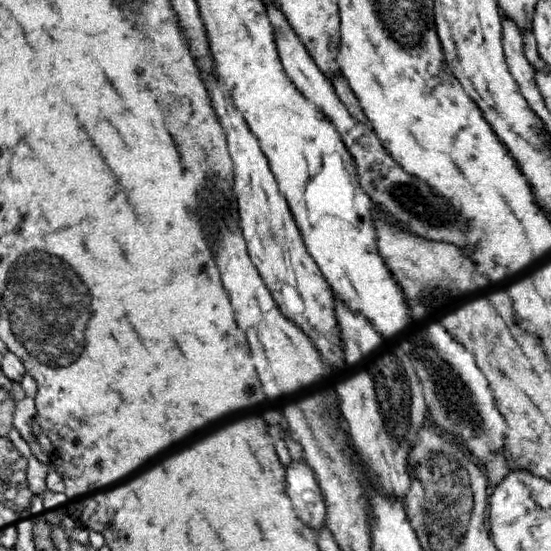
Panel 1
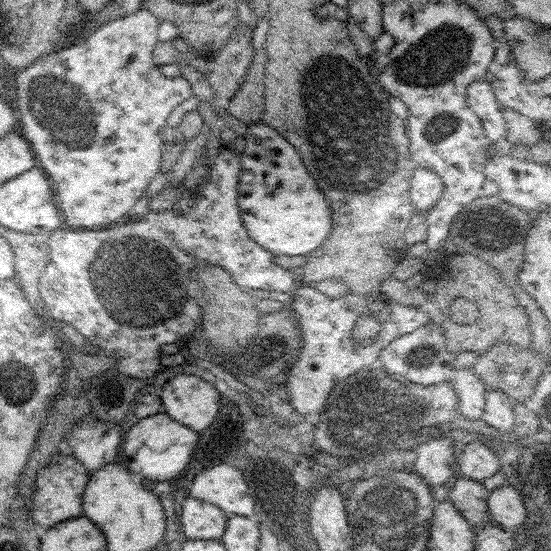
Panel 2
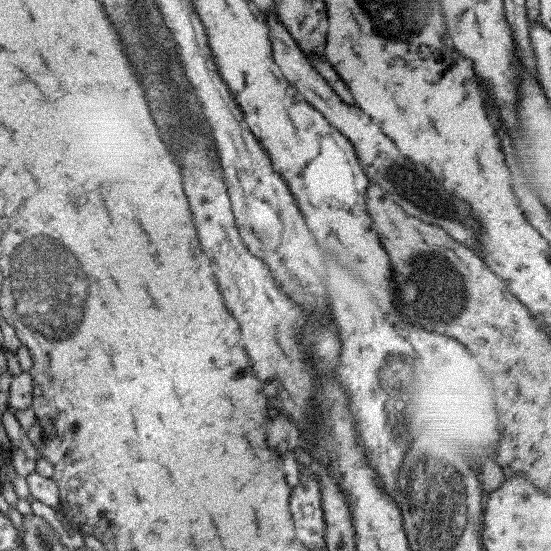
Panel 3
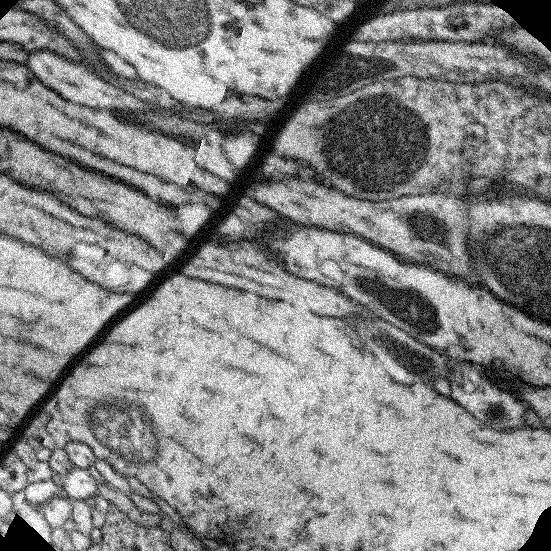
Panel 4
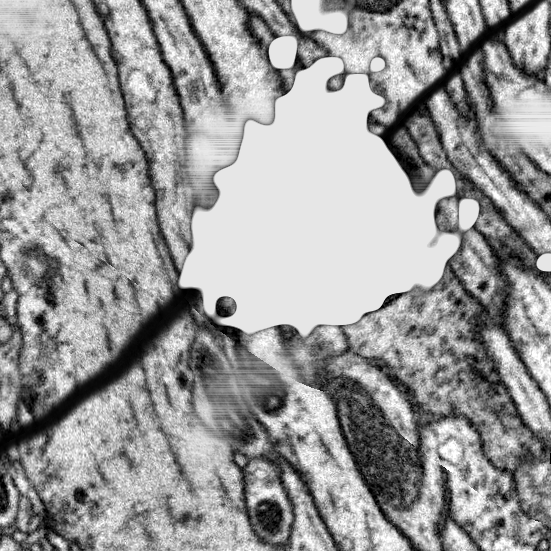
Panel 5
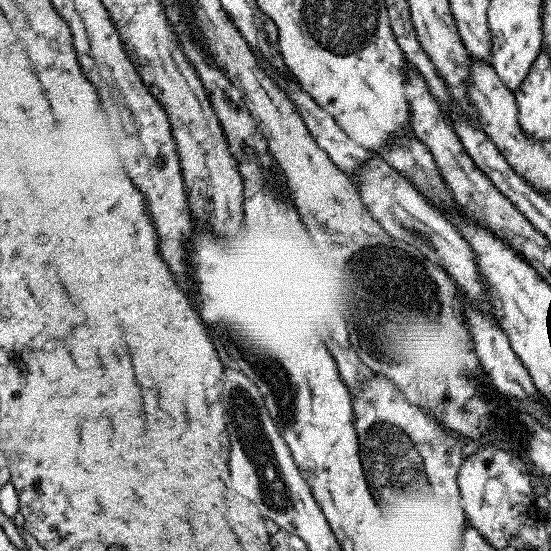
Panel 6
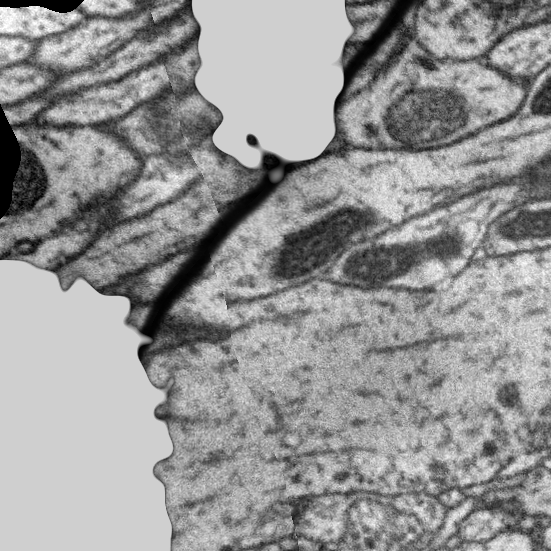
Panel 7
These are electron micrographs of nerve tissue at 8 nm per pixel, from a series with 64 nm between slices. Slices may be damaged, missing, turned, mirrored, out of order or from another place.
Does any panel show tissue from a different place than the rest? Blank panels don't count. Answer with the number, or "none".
2

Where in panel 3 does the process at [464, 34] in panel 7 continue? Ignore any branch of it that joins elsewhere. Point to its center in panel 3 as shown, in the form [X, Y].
[529, 538]

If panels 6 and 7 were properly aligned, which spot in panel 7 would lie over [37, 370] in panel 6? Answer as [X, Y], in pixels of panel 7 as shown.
[316, 455]

